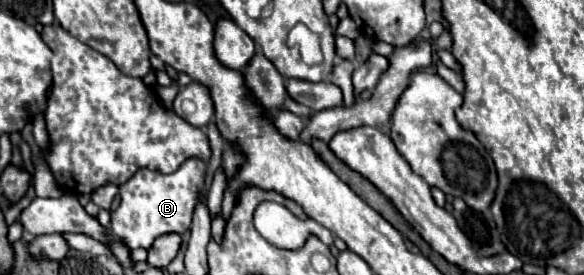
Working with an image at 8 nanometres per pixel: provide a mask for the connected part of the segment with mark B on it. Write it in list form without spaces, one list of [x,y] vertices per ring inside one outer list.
[[[189,158],[176,172],[172,172],[168,176],[162,172],[140,172],[138,170],[126,184],[120,186],[120,198],[122,198],[120,206],[114,212],[110,212],[112,232],[118,232],[118,236],[122,236],[126,240],[126,244],[130,244],[132,250],[134,248],[150,248],[158,236],[168,234],[168,232],[184,234],[192,224],[192,214],[200,200],[204,178],[206,178],[206,164],[198,158]]]

